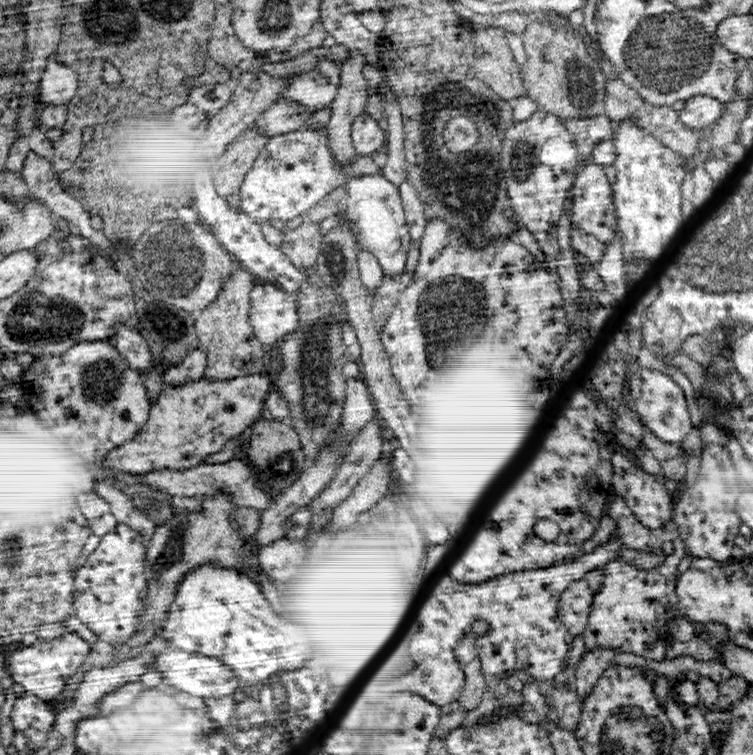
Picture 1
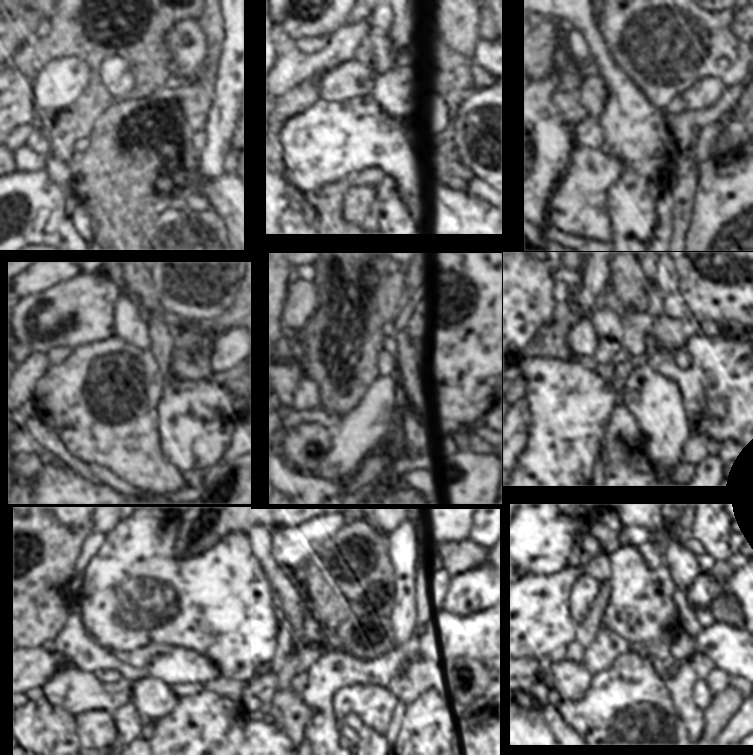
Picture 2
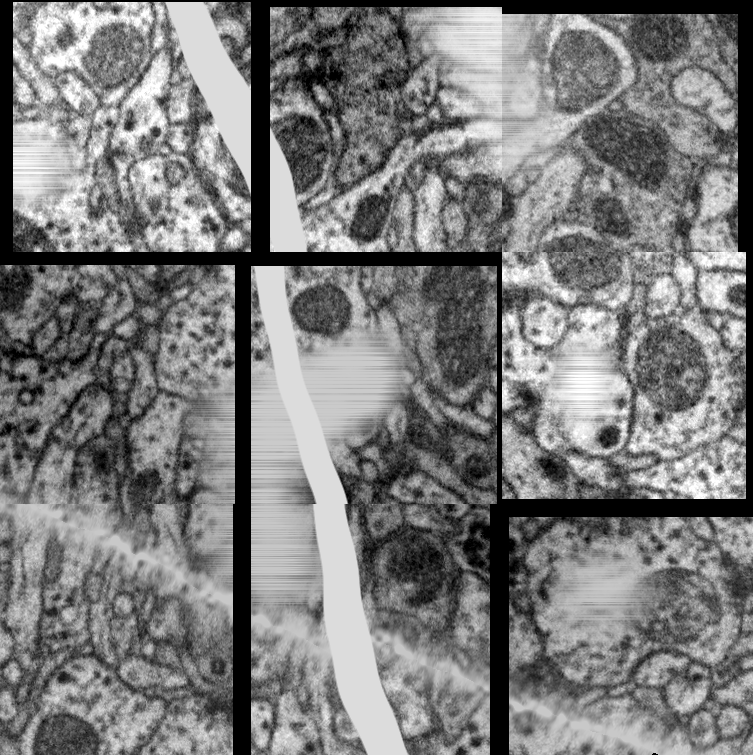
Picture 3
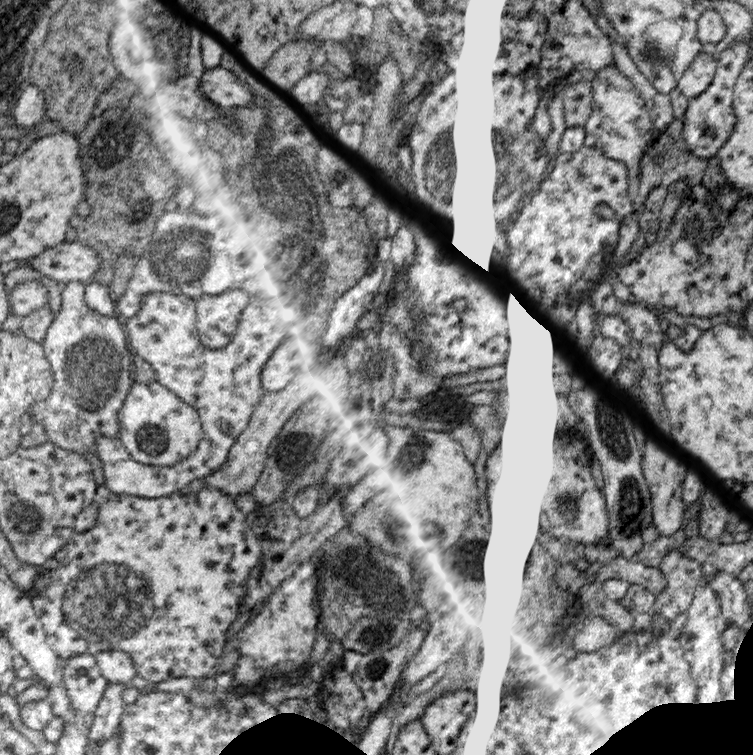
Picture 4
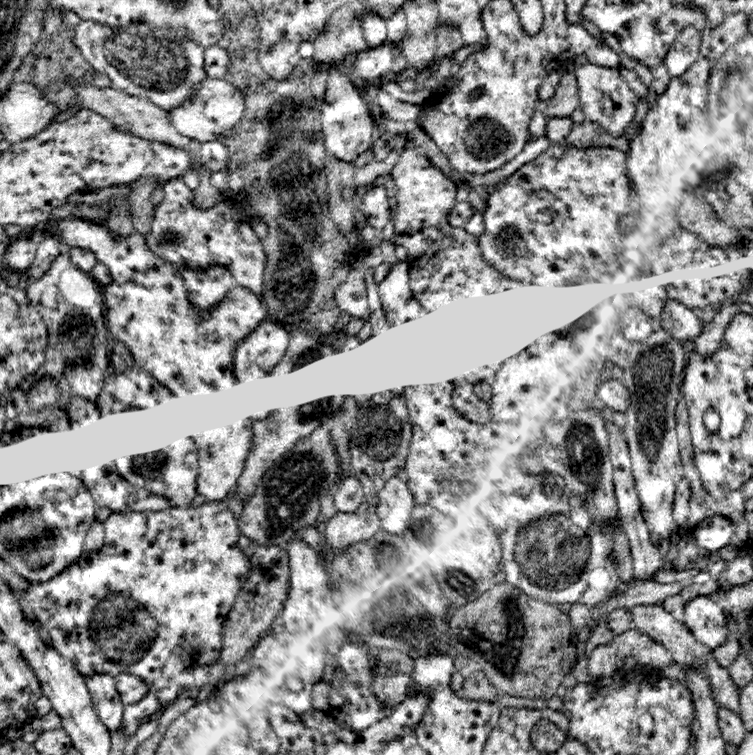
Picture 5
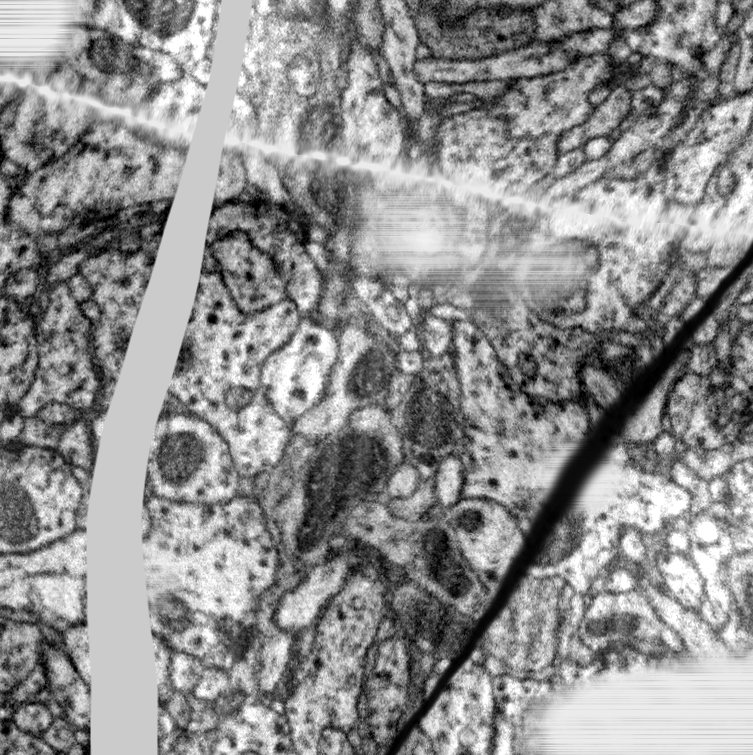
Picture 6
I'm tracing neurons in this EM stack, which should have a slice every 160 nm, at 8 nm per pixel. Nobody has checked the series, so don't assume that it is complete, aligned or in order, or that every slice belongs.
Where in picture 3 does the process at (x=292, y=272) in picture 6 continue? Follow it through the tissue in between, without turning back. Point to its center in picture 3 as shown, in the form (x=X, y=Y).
(x=582, y=261)

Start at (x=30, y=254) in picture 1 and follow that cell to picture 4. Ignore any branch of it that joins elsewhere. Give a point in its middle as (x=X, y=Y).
(x=74, y=262)

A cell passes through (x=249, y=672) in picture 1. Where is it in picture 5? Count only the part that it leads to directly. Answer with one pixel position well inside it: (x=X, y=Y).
(x=154, y=600)

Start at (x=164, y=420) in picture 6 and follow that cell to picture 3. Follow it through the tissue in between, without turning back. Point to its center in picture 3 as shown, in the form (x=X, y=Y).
(x=596, y=424)

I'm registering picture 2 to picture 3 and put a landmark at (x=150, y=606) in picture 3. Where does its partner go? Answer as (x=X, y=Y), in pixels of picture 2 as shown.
(x=558, y=596)

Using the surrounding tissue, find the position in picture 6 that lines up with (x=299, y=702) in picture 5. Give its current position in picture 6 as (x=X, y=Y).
(x=338, y=710)

